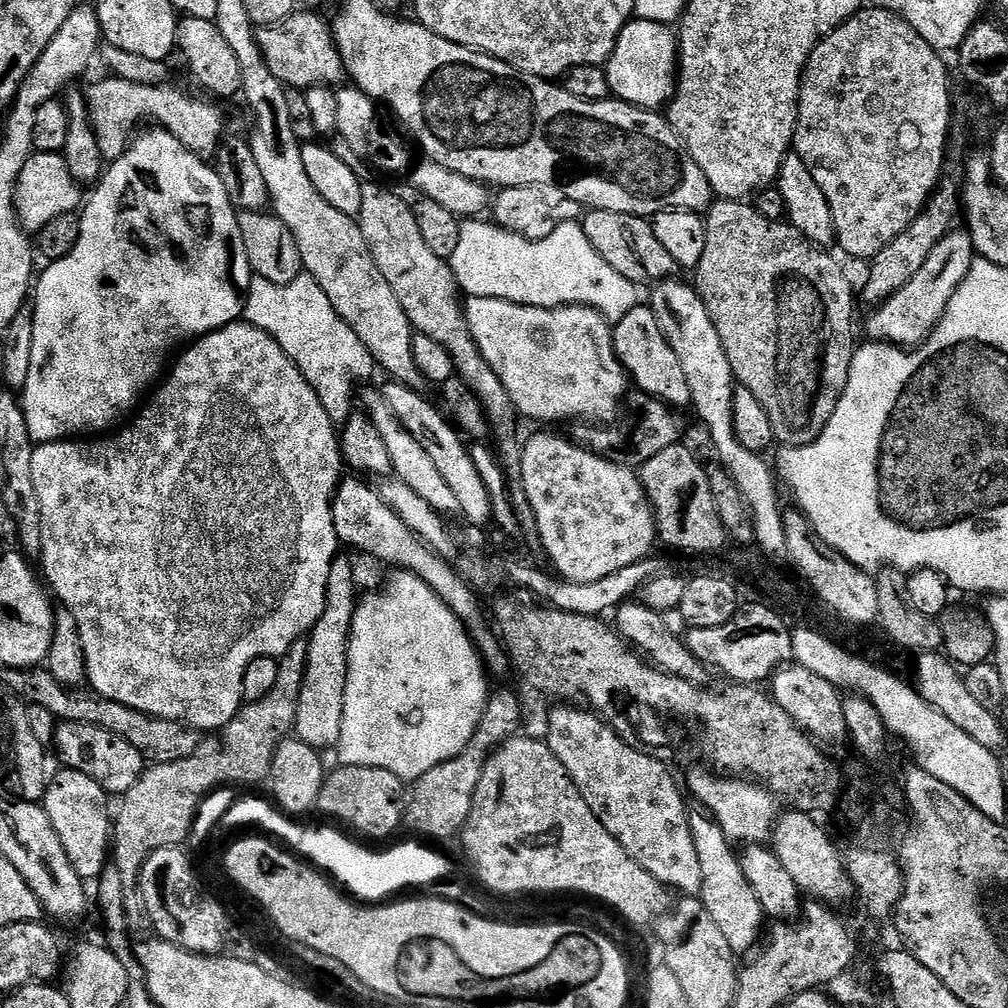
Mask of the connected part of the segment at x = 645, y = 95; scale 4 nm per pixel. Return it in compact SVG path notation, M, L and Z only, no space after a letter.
M635 18L628 21L617 36L617 42L606 65L608 73L608 91L615 99L625 100L635 108L660 110L672 99L678 75L678 36L667 24L646 22Z

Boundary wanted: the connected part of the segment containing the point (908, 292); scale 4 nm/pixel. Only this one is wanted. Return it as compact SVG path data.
M953 230L938 241L934 250L930 250L930 258L922 262L918 274L902 286L889 300L873 307L868 316L868 336L872 342L892 344L895 346L919 346L927 340L940 318L950 298L958 290L958 286L972 269L974 249L967 231Z

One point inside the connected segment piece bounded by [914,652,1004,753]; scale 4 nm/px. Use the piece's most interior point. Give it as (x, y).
(937, 681)

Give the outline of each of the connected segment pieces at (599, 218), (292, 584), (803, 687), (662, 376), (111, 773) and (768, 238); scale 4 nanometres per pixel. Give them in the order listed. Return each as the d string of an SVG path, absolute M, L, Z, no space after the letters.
M594 208L583 213L582 227L590 246L594 246L594 250L598 250L601 258L610 262L610 266L614 266L614 270L618 270L622 278L632 281L633 284L651 285L653 282L677 275L678 269L674 258L670 258L662 242L654 238L654 230L645 217Z
M247 322L227 324L224 328L218 329L217 332L208 332L205 336L191 341L184 350L185 352L180 357L178 357L179 355L175 357L175 360L177 360L176 365L172 368L172 373L170 373L170 368L159 387L151 393L151 396L153 395L152 401L144 409L141 407L135 413L135 416L137 415L136 421L133 424L125 423L123 425L125 428L117 436L108 434L103 438L84 438L79 442L75 439L56 440L53 444L38 444L33 447L34 494L38 494L38 506L40 507L40 554L38 560L39 563L44 563L45 573L43 572L43 575L46 577L46 584L51 595L57 601L60 599L59 603L68 608L70 614L74 614L74 622L78 622L78 634L82 638L82 650L86 654L86 670L88 671L86 680L91 691L102 694L106 698L114 698L114 702L122 702L134 710L142 710L146 714L158 718L179 720L180 723L197 729L201 733L212 734L225 728L234 718L234 714L238 714L238 710L245 703L242 694L242 674L246 674L246 666L250 666L250 662L254 658L262 658L263 656L279 658L286 655L290 646L295 644L297 640L307 637L311 633L312 627L318 622L318 618L322 618L326 608L326 582L330 576L330 566L336 561L338 555L338 541L332 522L332 497L335 496L336 486L342 479L342 473L340 473L342 461L340 459L337 425L332 424L317 394L307 384L306 379L301 376L290 358L283 352L279 344L269 334L264 333L262 329L258 329Z
M792 662L782 668L777 668L770 677L770 695L776 701L795 724L799 724L801 730L808 735L817 744L828 746L827 744L840 744L843 740L849 739L846 718L841 701L836 701L838 689L826 682L826 678L818 678L818 674L810 674L800 664Z
M637 306L626 314L626 318L615 321L612 328L612 349L620 359L625 373L636 383L639 391L661 400L677 410L687 409L692 402L690 386L686 386L686 374L682 370L682 362L678 362L678 354L670 350L670 342L662 334L658 326L658 318L654 318L651 307Z
M59 721L56 725L54 749L59 762L65 768L73 768L98 782L105 794L112 798L122 798L138 782L144 772L146 761L130 742L118 738L118 734L110 734L110 730L102 730L102 726L90 726L82 722Z
M717 199L707 209L706 223L706 250L694 269L694 287L722 338L735 383L762 402L781 445L806 446L828 424L848 381L854 351L852 284L828 250L813 244L783 219L763 217L751 203Z

